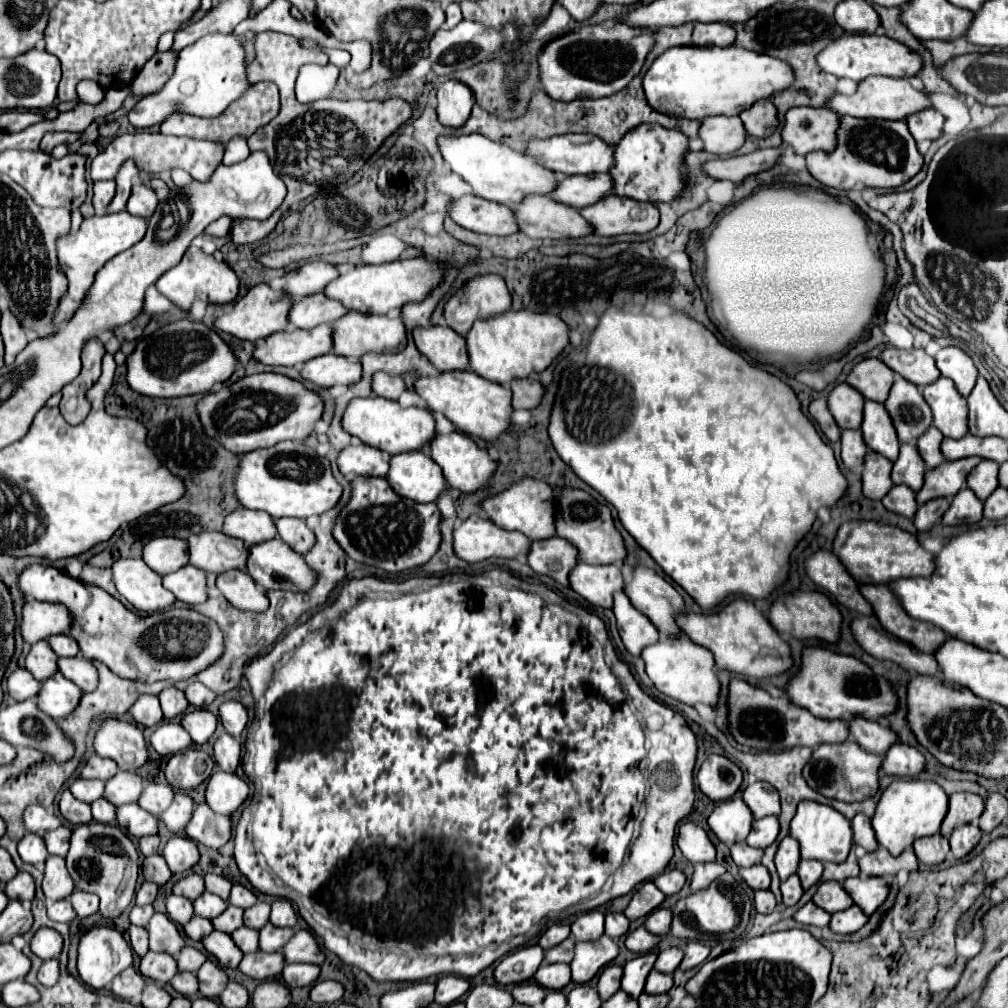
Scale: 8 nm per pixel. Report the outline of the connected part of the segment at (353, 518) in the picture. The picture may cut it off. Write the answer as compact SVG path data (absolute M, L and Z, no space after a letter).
M356 477L352 483L352 499L342 509L334 525L334 539L346 555L364 565L376 565L388 573L428 563L442 541L440 509L436 503L414 503L392 491L384 477Z

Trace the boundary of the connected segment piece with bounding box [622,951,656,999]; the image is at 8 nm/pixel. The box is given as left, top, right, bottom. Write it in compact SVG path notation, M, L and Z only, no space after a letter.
M650 951L650 953L644 953L644 955L640 955L640 957L626 963L624 975L622 975L622 989L628 995L632 995L634 999L644 991L646 977L652 971L654 961L656 961L656 953Z

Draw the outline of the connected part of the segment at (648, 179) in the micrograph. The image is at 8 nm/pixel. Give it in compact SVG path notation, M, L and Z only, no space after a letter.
M640 125L632 129L616 145L616 165L610 171L614 177L614 195L650 201L654 205L674 201L686 187L684 157L688 151L688 137L676 129L660 125Z

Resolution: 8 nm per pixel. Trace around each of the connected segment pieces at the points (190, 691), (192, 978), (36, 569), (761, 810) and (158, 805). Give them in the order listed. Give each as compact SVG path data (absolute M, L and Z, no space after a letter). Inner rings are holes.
M194 681L194 683L190 683L188 689L186 689L186 697L188 697L190 705L202 709L202 707L208 707L208 705L216 699L216 693L210 691L208 687L204 687L202 683Z
M178 973L178 975L172 979L172 987L174 987L180 995L184 995L184 997L196 995L196 993L198 993L196 975L194 975L194 973Z
M30 565L20 575L18 585L26 597L66 605L72 613L70 635L78 641L84 657L102 661L112 673L132 681L186 681L204 671L204 667L216 663L224 653L224 635L216 621L194 609L168 609L144 617L128 611L104 589L86 585L44 565Z
M756 781L744 789L744 801L754 813L754 819L762 819L768 815L780 815L780 797L778 791L762 781Z
M148 783L142 791L142 797L140 797L138 805L142 809L146 809L148 813L152 813L154 817L160 817L160 813L164 813L168 809L172 799L174 799L174 791L172 791L170 785Z

